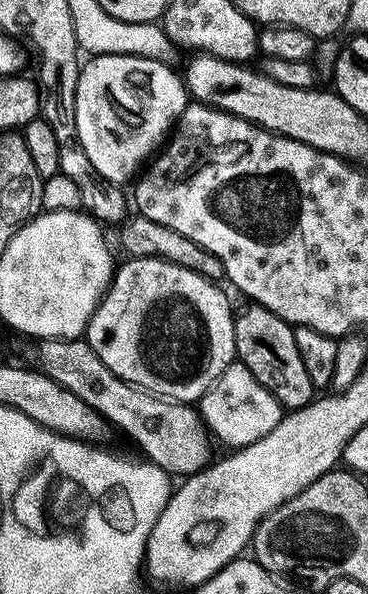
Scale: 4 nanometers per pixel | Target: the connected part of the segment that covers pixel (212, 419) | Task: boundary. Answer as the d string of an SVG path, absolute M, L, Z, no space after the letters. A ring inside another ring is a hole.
M235 360L232 365L220 376L220 380L211 390L204 395L200 403L200 413L206 429L210 431L215 439L218 438L229 448L241 448L251 446L264 436L276 432L276 428L282 422L284 411L282 405L248 372L243 362Z

